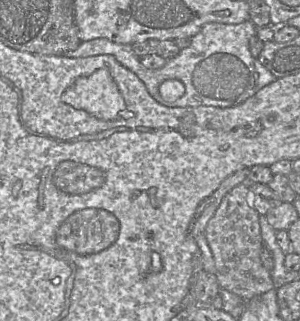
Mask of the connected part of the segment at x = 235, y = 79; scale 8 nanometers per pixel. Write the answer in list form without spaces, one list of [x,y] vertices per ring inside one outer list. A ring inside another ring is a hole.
[[[247,20],[240,24],[222,24],[208,23],[205,24],[200,31],[191,38],[189,47],[181,50],[179,54],[171,60],[167,60],[166,64],[160,69],[148,69],[141,64],[141,61],[130,45],[118,44],[107,39],[92,39],[85,41],[80,46],[71,52],[65,54],[66,57],[91,57],[97,55],[113,56],[121,65],[133,72],[146,86],[151,97],[166,107],[198,107],[198,106],[213,106],[227,108],[239,105],[247,99],[254,96],[263,87],[274,82],[277,78],[266,69],[257,58],[253,57],[249,49],[249,41],[255,36],[258,27],[251,21]],[[167,80],[179,80],[185,86],[184,95],[175,100],[167,101],[162,98],[159,93],[161,84]]]

